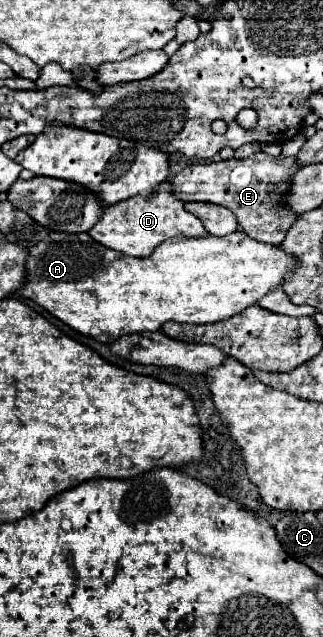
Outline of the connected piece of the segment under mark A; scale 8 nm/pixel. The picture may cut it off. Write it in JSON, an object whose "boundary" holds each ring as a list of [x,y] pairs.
{"boundary":[[[234,231],[226,237],[172,237],[160,243],[154,253],[144,259],[116,253],[96,243],[88,233],[50,233],[28,249],[26,283],[16,293],[38,303],[76,333],[92,337],[100,343],[112,343],[120,335],[156,331],[166,321],[216,323],[230,319],[246,307],[256,305],[268,291],[280,287],[284,275],[294,267],[296,259],[286,255],[280,247],[258,243],[244,235],[244,231]]]}

